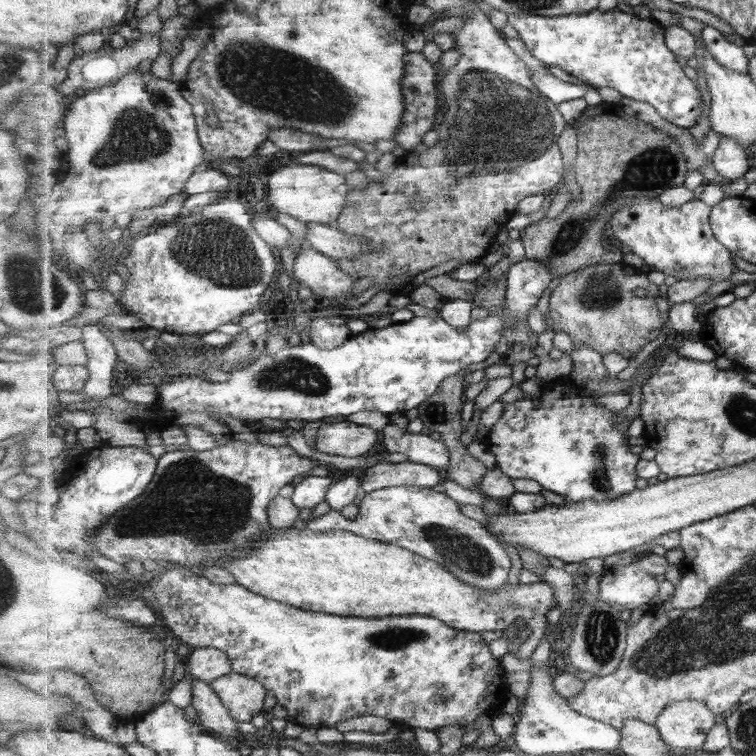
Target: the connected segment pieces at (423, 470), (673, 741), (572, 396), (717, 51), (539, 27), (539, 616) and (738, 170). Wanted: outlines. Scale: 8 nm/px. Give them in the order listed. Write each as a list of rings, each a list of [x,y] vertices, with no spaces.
[[[389,461],[367,468],[360,476],[365,493],[388,487],[422,487],[432,489],[442,482],[441,474],[431,466],[404,461],[392,464]]]
[[[690,700],[667,705],[656,725],[671,747],[695,752],[704,748],[715,722],[714,710],[707,702]]]
[[[564,376],[545,382],[539,396],[527,394],[517,402],[504,403],[501,417],[483,442],[495,456],[497,468],[511,479],[531,479],[539,483],[542,489],[561,495],[571,503],[587,500],[610,502],[634,493],[637,490],[637,478],[640,478],[638,465],[641,456],[631,452],[632,445],[627,438],[629,426],[631,420],[625,413],[597,404],[585,392],[583,384]]]
[[[704,25],[701,35],[706,47],[712,52],[712,56],[721,65],[735,71],[747,73],[750,69],[750,59],[747,52],[742,52],[739,44],[732,44],[717,28]]]
[[[613,9],[607,12],[595,10],[587,14],[571,14],[567,17],[513,14],[508,16],[508,20],[533,56],[545,64],[557,66],[591,86],[599,88],[608,86],[617,90],[622,97],[647,102],[666,120],[683,129],[689,129],[697,124],[701,116],[702,103],[697,80],[685,74],[677,56],[667,47],[666,27],[661,26],[651,17],[639,18],[637,11],[628,14],[621,9]]]
[[[272,528],[271,535],[259,541],[259,547],[245,551],[245,554],[229,557],[222,563],[237,580],[237,584],[277,602],[327,614],[339,616],[363,616],[363,618],[385,618],[407,615],[427,615],[438,618],[457,630],[482,633],[486,630],[504,632],[516,620],[525,622],[526,628],[535,634],[535,649],[545,636],[545,616],[557,607],[555,590],[545,581],[535,584],[507,584],[497,593],[483,591],[457,578],[447,566],[441,566],[423,555],[411,552],[401,546],[362,538],[347,530],[318,532],[305,528]]]
[[[725,135],[721,137],[721,145],[712,156],[712,164],[726,182],[743,178],[753,166],[747,149],[733,137]]]

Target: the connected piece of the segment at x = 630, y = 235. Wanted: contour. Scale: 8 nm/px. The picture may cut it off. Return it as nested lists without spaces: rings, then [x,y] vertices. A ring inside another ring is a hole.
[[[635,197],[631,205],[617,209],[611,219],[610,227],[614,238],[644,260],[651,269],[673,276],[675,279],[693,280],[703,278],[711,280],[711,284],[727,283],[737,266],[733,254],[715,236],[710,214],[713,210],[700,198],[695,198],[680,207],[663,205],[660,197]]]

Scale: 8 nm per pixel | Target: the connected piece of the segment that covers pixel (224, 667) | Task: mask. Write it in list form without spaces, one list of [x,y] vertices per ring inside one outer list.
[[[218,648],[191,649],[189,655],[189,674],[195,679],[212,683],[234,670],[228,654]]]

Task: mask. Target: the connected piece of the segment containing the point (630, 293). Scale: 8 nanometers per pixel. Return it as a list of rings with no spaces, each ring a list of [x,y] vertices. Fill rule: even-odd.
[[[621,261],[615,263],[603,263],[591,265],[566,274],[561,278],[559,284],[550,295],[549,310],[545,316],[545,323],[552,332],[563,331],[570,336],[572,342],[583,343],[589,345],[597,352],[604,354],[621,353],[625,357],[631,358],[649,341],[649,335],[653,331],[659,331],[666,322],[665,318],[661,318],[661,312],[657,308],[656,298],[659,296],[661,286],[653,284],[647,273],[633,266],[627,266]],[[643,288],[646,295],[637,296],[635,290]]]

